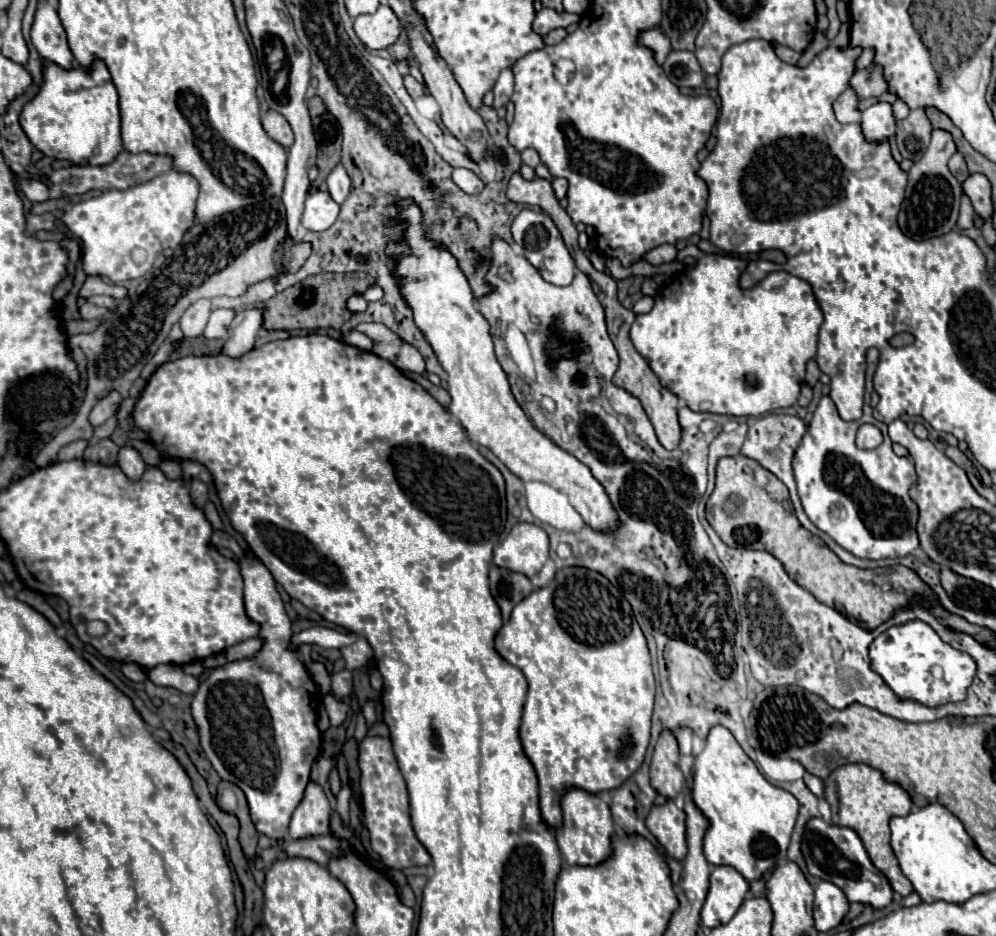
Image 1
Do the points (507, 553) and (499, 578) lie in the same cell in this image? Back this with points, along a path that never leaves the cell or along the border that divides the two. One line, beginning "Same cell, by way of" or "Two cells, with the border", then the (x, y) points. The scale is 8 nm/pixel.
Two cells, with the border (492, 563), (494, 565), (497, 565), (498, 567), (509, 569), (514, 573), (522, 573), (522, 575), (525, 575), (526, 577), (532, 579)

